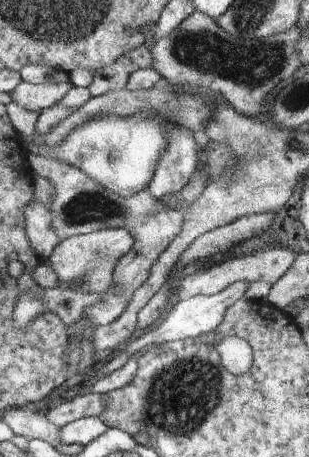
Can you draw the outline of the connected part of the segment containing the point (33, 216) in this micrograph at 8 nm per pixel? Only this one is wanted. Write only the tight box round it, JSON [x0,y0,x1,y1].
[25,198,59,262]

